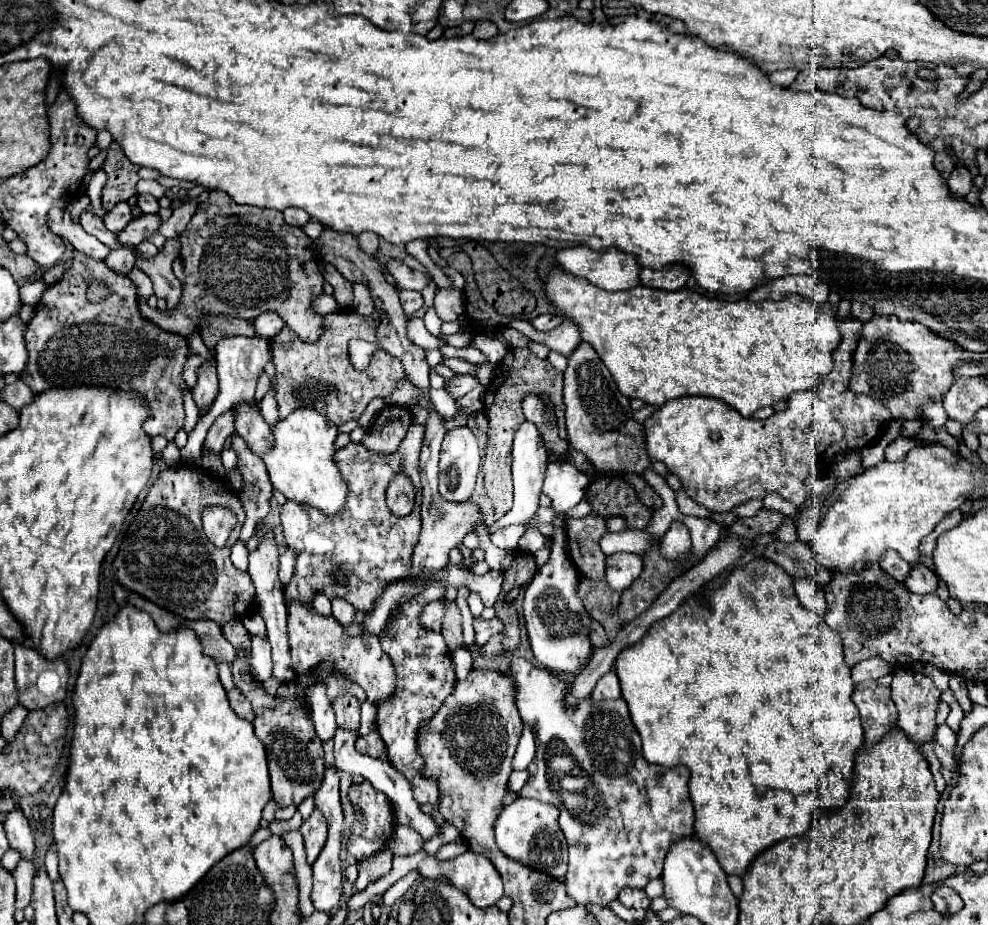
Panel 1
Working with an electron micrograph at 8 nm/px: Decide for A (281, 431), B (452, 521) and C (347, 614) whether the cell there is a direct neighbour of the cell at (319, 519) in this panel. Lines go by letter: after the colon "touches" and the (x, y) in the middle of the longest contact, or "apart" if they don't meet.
A: touches (345, 497)
B: touches (421, 498)
C: touches (345, 600)

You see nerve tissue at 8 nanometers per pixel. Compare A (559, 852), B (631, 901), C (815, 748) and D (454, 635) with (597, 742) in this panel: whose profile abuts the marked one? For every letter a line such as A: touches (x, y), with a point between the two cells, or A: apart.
A: touches (558, 825)
B: touches (628, 887)
C: touches (661, 765)
D: apart

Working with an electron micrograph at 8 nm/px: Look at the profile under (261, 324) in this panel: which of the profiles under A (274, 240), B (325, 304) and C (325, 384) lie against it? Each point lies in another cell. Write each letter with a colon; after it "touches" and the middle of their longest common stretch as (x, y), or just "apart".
A: touches (274, 311)
B: apart
C: touches (277, 333)

